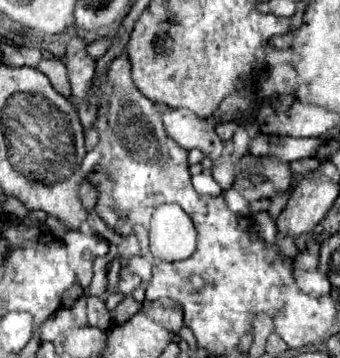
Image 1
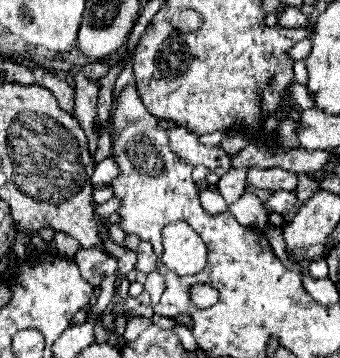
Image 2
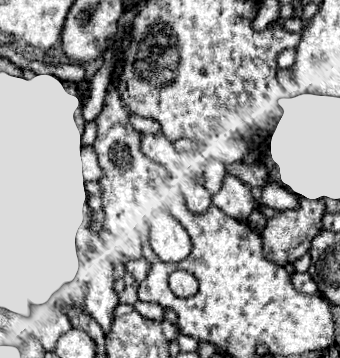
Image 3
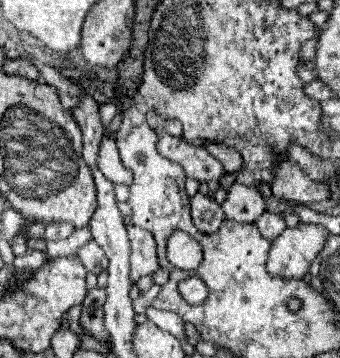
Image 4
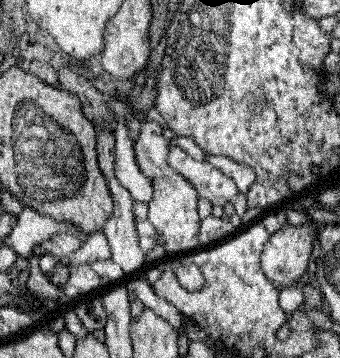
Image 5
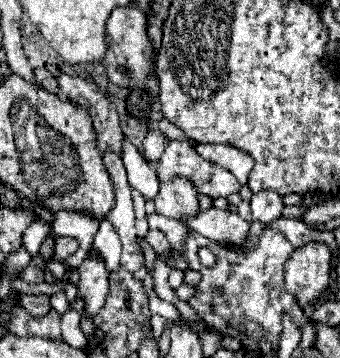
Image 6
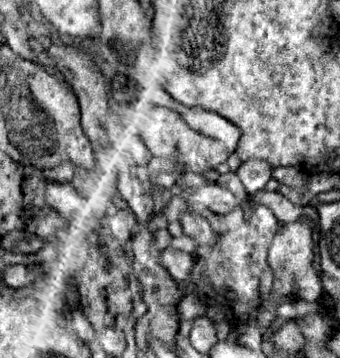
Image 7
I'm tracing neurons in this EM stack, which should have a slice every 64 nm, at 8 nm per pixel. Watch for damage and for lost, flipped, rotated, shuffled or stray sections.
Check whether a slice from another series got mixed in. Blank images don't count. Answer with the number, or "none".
none

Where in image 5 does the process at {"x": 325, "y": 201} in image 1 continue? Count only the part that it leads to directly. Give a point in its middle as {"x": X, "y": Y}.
{"x": 288, "y": 254}

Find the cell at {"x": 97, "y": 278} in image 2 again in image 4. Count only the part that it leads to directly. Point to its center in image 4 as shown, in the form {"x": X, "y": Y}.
{"x": 93, "y": 258}

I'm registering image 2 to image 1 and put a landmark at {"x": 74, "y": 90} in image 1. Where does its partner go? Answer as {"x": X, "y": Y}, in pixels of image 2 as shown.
{"x": 79, "y": 108}

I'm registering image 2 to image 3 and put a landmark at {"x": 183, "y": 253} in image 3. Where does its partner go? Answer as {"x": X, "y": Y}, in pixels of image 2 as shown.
{"x": 203, "y": 263}

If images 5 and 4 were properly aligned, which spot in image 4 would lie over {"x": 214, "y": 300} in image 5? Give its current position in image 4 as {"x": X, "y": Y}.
{"x": 219, "y": 306}

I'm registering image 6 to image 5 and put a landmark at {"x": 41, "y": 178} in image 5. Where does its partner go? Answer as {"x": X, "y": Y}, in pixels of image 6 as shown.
{"x": 43, "y": 182}

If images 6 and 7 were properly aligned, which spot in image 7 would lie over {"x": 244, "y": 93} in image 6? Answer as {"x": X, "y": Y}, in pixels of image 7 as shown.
{"x": 236, "y": 63}

